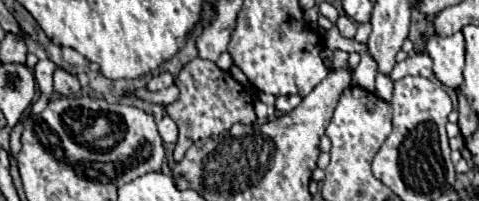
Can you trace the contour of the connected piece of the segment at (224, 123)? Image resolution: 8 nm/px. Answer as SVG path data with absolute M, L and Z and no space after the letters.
M195 58L191 60L181 74L175 80L179 88L179 100L175 104L167 106L167 114L177 122L179 126L179 140L175 148L175 160L179 162L187 148L207 136L215 136L223 130L229 130L233 124L253 124L255 122L255 112L253 112L253 98L247 94L247 90L237 84L229 72L223 72L215 66L215 62Z

